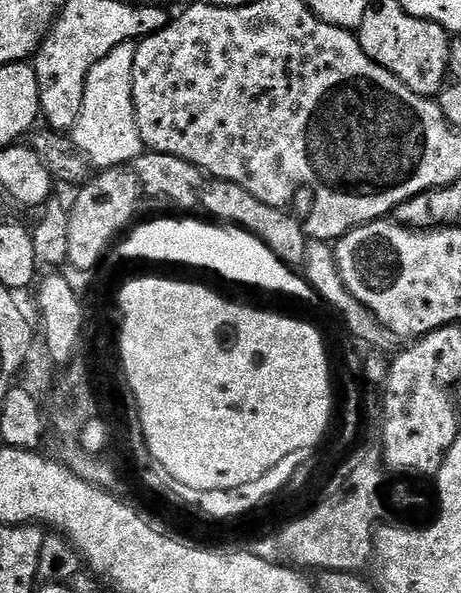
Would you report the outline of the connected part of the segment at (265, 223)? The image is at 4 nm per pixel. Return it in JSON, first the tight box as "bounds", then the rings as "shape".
{"bounds":[200,181,308,264],"shape":[[[207,181],[200,191],[200,206],[211,214],[207,214],[211,219],[256,235],[273,250],[275,256],[287,264],[301,263],[306,257],[308,235],[305,225],[293,213],[272,208],[264,204],[264,200],[256,200],[252,192],[240,188],[235,182]]]}

